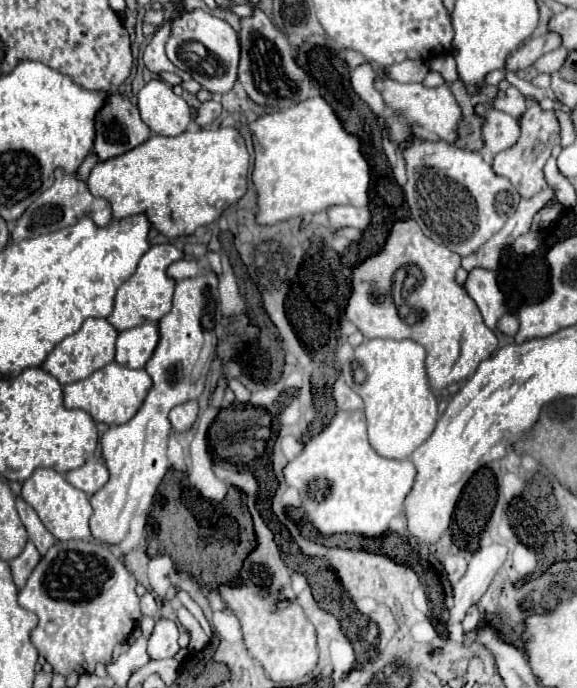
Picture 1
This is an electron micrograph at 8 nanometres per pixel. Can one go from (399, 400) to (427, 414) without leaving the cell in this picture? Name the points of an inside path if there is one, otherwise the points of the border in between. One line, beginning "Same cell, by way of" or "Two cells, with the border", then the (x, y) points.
Same cell, by way of (415, 407)

